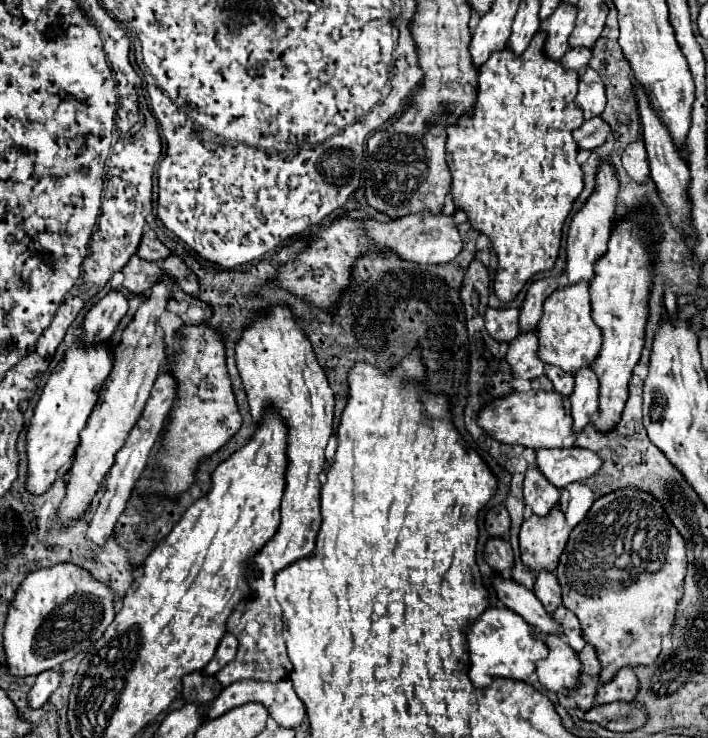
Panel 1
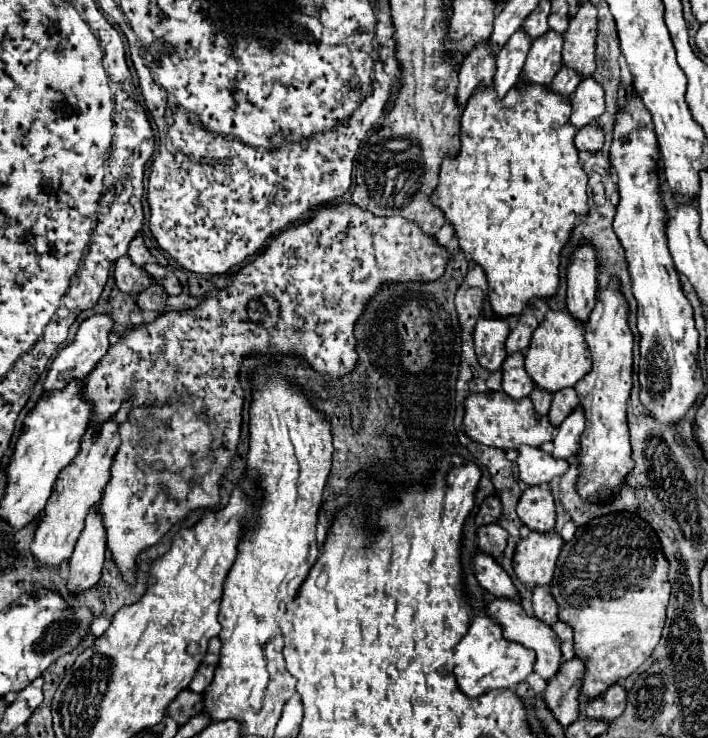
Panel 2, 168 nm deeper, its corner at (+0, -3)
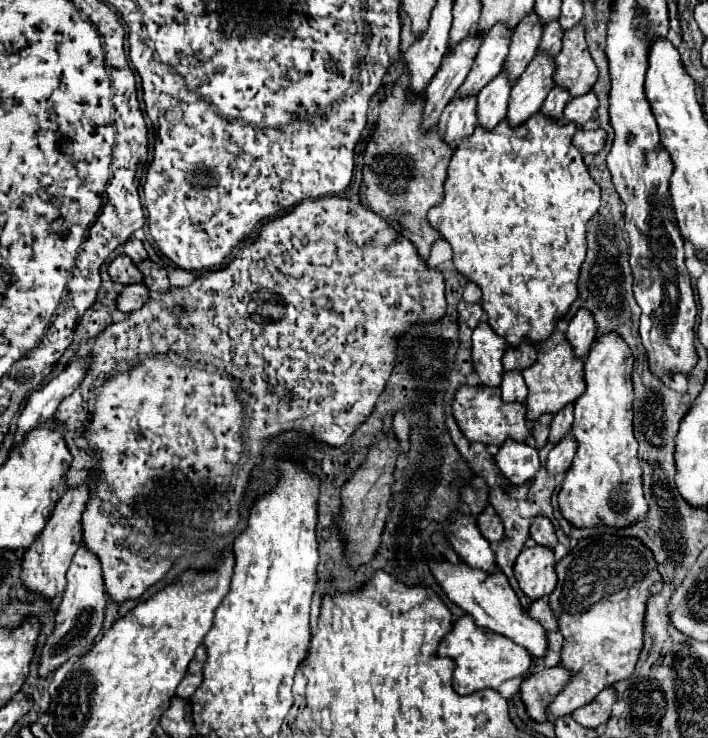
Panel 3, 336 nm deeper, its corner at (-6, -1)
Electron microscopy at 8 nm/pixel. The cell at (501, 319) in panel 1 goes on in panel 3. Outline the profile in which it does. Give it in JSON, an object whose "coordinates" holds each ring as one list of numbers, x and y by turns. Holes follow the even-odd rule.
{"coordinates":[[479,323,475,327,471,339,471,359,473,359,473,369,483,385,499,387,503,379,501,357,505,349,507,349,505,339,495,335,495,331,491,331,487,323]]}

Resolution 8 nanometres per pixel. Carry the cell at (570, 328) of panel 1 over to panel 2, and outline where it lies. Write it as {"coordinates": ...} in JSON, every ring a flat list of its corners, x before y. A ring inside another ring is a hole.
{"coordinates":[[549,309,543,323,535,329,531,345,525,353,525,369,539,389,551,393,575,387,591,369,591,353,585,341,585,325,577,321,567,309]]}

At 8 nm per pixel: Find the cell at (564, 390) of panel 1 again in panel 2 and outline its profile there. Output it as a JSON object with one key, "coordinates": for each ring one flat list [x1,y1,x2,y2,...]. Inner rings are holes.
{"coordinates":[[573,387,561,389,557,393,553,393,553,403,549,409,549,419,553,421,553,425,561,425,561,421,579,405,579,397,577,391]]}

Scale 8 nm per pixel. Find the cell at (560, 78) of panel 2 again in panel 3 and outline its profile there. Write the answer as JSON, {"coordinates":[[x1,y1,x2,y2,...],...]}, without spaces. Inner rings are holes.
{"coordinates":[[553,87,553,89,551,89,551,93,547,95,547,99,545,99,543,107,539,109,539,113,543,113,543,115,545,115,545,117,549,117,549,119,559,121,559,119,561,119,561,115,563,115,563,107,567,105,567,101,569,101,569,99,571,99,571,97,569,97,569,93,567,93,565,89]]}

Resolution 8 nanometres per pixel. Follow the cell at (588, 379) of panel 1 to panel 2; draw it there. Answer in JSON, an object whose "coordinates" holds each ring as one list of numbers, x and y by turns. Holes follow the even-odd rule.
{"coordinates":[[579,405,557,429,557,437,553,439,553,457,569,459,573,453,579,451,579,439,585,429,585,411]]}

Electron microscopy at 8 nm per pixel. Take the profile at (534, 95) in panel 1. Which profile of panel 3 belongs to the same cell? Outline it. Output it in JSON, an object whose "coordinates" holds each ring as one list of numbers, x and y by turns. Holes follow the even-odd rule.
{"coordinates":[[533,115,531,119,527,119,523,125,519,125,517,129,511,129,507,125,507,121,503,121,499,127,495,127,495,131,487,133,487,131,479,131,479,127,475,129,475,135,471,135,471,139,467,139,467,143,461,143,459,149,455,149,451,165,449,165,449,175,445,179,445,199,433,207,427,215,427,221,433,229,439,231,439,235,451,243,453,247,453,265,455,269,467,277,471,283,475,283,483,297,481,297,481,307,489,317,489,325,491,329,503,337,511,347,519,347,519,343,523,343,523,339,527,339,529,343,539,343,545,341,553,331,555,331,555,323,559,317,563,317,571,303,577,299,577,279,579,279,579,269,581,263,585,259,585,223,591,219,591,215,595,215,595,211,599,209,601,203,601,193,599,185,591,179,585,163,583,163,583,155,579,153,579,149,575,149,571,145,571,139,575,135,575,125,573,123,563,123,563,121,553,121,547,119,543,115]]}

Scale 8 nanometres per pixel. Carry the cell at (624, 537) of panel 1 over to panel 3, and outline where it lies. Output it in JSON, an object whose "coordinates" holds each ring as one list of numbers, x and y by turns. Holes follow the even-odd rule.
{"coordinates":[[607,533,589,539,589,543,585,541,583,547,577,543,567,557,557,561,555,571,557,587,549,595,549,607,555,617,559,615,557,623,565,643,559,667,535,671,519,687,519,697,533,721,547,721,547,715,549,719,569,715,591,703,605,687,631,677,643,645,645,603,651,593,663,587,651,551,637,539],[567,679,571,681,567,683],[563,683,567,685,563,687],[559,687,563,689,559,691],[547,703,551,705,547,707]]}

